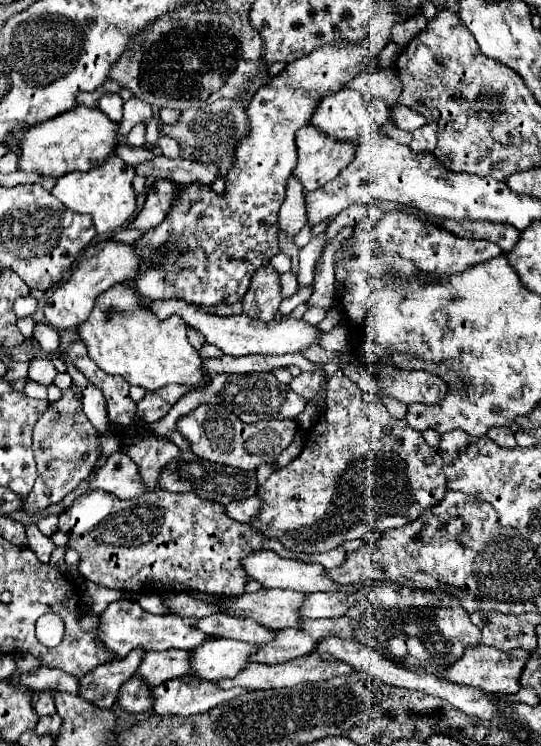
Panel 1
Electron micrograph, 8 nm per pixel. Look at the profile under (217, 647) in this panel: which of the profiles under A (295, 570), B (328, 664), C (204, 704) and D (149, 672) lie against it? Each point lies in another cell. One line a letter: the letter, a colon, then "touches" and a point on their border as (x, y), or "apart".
A: apart
B: touches (233, 676)
C: touches (199, 678)
D: touches (189, 663)

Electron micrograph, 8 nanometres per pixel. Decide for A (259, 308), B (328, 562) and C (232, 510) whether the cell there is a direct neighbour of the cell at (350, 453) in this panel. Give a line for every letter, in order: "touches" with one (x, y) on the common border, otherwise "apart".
A: apart
B: touches (326, 551)
C: touches (260, 507)

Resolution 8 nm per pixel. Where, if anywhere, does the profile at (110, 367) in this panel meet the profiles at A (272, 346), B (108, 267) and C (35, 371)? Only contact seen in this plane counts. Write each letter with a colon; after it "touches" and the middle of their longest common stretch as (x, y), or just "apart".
A: touches (165, 318)
B: touches (96, 299)
C: apart

